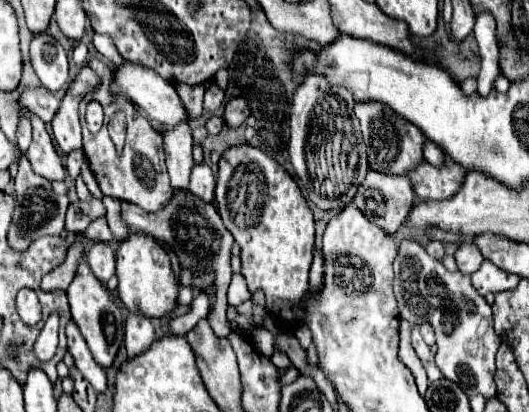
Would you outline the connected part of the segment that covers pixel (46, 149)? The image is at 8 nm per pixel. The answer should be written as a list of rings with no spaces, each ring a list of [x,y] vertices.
[[[23,109],[19,116],[27,117],[31,121],[32,141],[29,149],[27,149],[27,157],[31,159],[33,169],[49,181],[63,181],[65,179],[63,163],[61,163],[61,159],[53,147],[53,141],[45,129],[45,123],[27,109]]]

